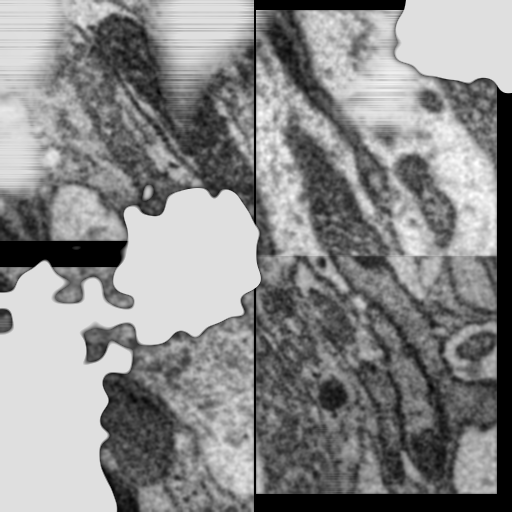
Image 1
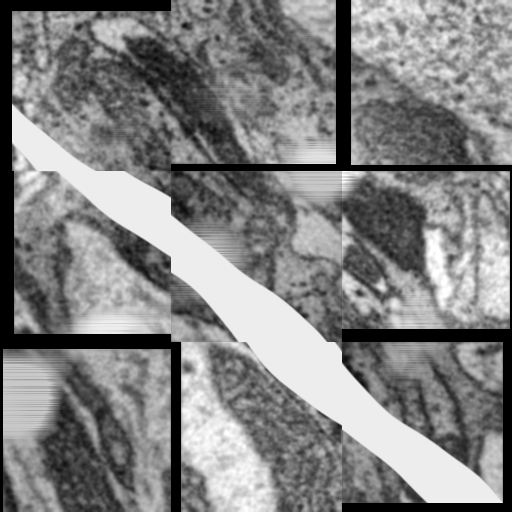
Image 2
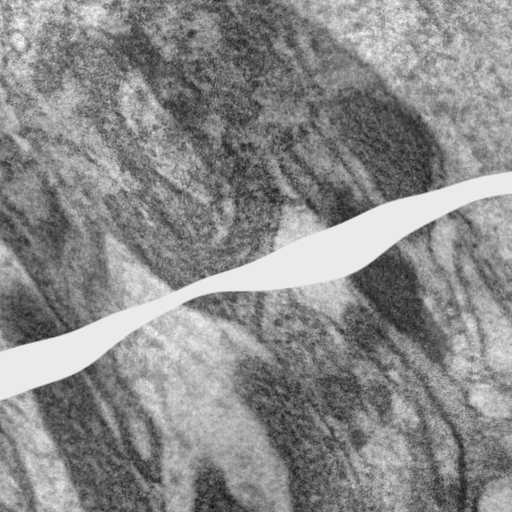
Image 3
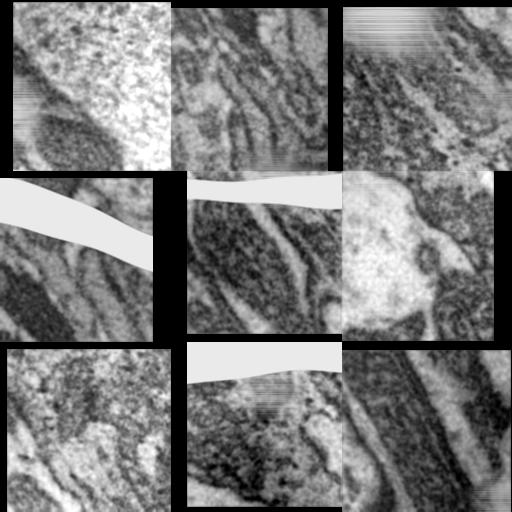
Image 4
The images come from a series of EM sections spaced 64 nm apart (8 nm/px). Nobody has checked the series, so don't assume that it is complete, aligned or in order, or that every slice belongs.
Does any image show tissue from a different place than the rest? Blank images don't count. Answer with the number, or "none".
none

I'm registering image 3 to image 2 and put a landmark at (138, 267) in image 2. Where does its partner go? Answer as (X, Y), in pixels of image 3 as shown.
(136, 247)

